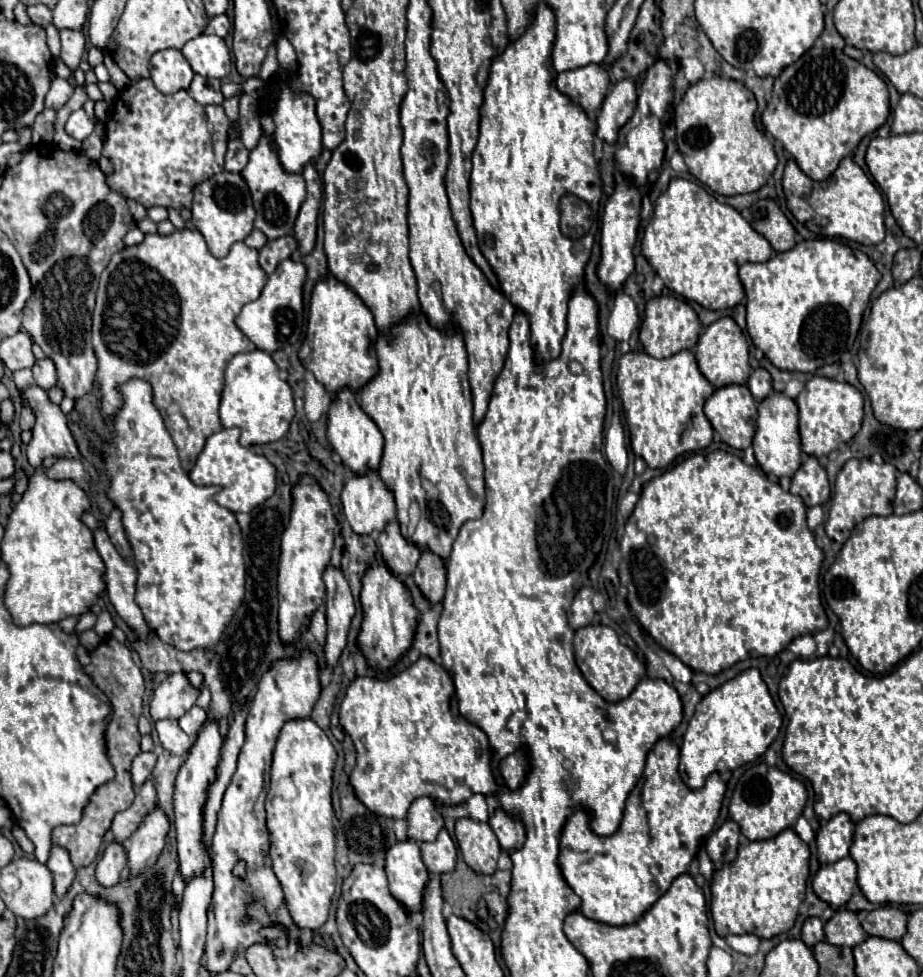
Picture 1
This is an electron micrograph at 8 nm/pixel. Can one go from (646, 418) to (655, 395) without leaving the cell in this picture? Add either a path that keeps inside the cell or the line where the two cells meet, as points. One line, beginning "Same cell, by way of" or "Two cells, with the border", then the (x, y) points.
Same cell, by way of (645, 402)

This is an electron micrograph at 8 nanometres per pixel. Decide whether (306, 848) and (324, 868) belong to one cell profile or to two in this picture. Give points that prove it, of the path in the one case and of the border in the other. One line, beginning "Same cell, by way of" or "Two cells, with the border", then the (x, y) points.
Same cell, by way of (322, 867)

